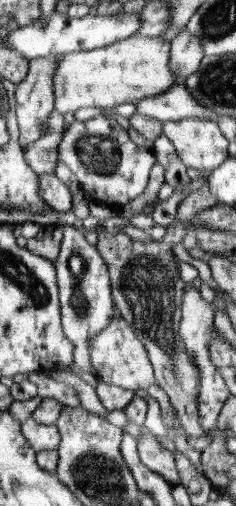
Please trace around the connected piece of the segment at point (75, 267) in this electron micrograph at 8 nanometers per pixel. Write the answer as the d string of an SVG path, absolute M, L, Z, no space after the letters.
M79 224L60 225L63 228L64 243L60 248L55 265L59 313L61 313L62 330L73 344L74 360L71 365L81 371L93 372L90 358L91 341L101 330L105 330L113 317L114 299L112 296L110 273L105 261L85 239Z

